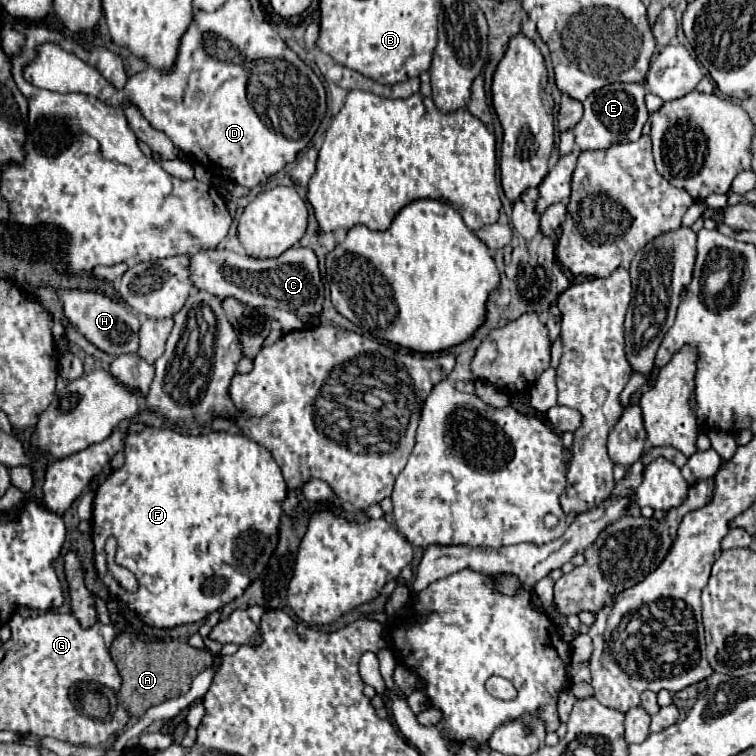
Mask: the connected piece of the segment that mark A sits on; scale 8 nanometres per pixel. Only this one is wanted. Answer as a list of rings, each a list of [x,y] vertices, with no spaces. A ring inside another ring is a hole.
[[[127,622],[125,630],[115,636],[111,644],[111,656],[123,678],[123,686],[117,698],[123,704],[123,708],[133,716],[143,716],[147,708],[161,704],[169,698],[177,698],[179,694],[185,694],[191,686],[191,680],[203,670],[207,670],[209,666],[213,666],[215,660],[209,650],[197,650],[179,640],[145,642],[137,636],[137,630],[131,626],[131,622]],[[149,658],[157,658],[157,660],[149,660]]]

